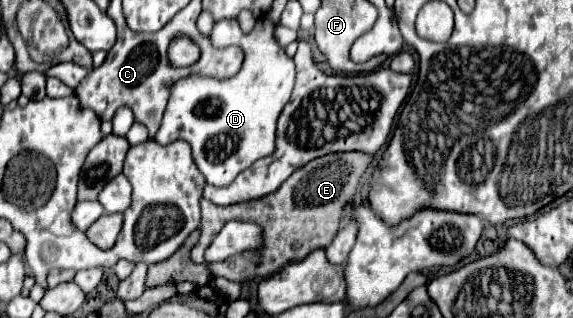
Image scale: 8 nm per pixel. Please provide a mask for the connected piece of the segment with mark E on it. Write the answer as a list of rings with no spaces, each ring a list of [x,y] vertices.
[[[343,152],[343,154],[327,154],[321,158],[311,160],[277,192],[271,192],[269,196],[263,196],[261,200],[249,200],[233,206],[217,206],[209,200],[201,200],[201,238],[191,250],[191,258],[195,262],[203,262],[203,252],[211,244],[211,240],[221,232],[221,228],[229,220],[243,220],[243,222],[257,222],[263,228],[263,238],[265,238],[265,248],[261,256],[255,254],[241,254],[233,256],[233,260],[211,264],[209,270],[213,276],[225,276],[233,282],[243,282],[251,280],[255,276],[269,278],[277,270],[281,270],[289,262],[303,260],[311,250],[319,246],[329,246],[339,230],[341,214],[347,204],[351,204],[353,196],[357,194],[357,186],[361,176],[367,172],[369,164],[373,162],[373,156],[365,152]]]

